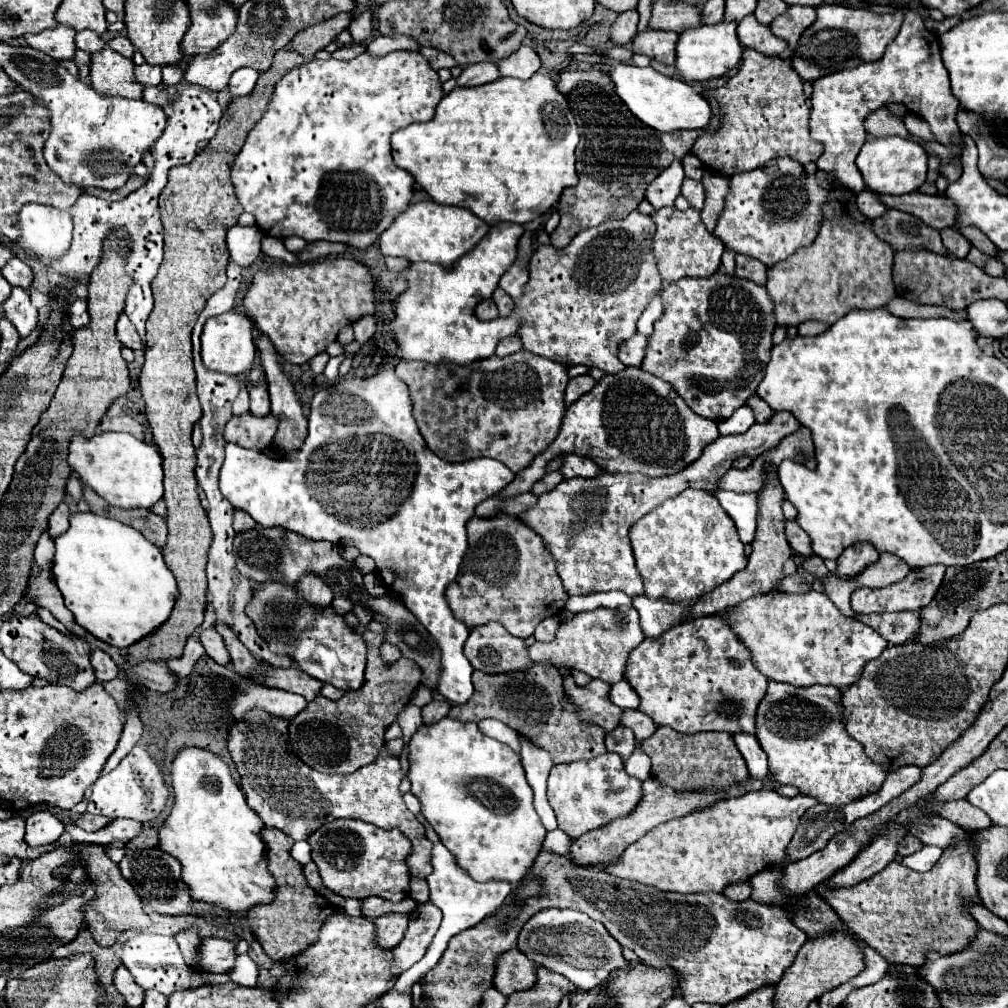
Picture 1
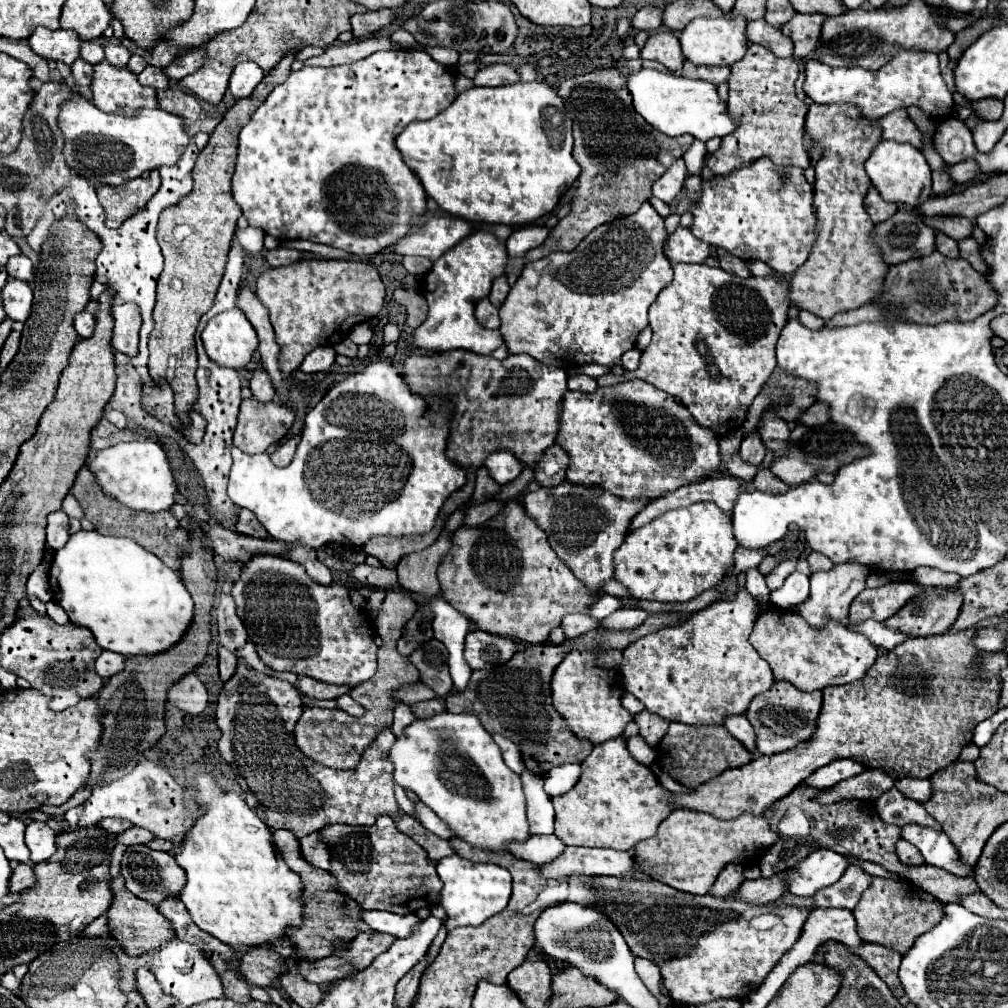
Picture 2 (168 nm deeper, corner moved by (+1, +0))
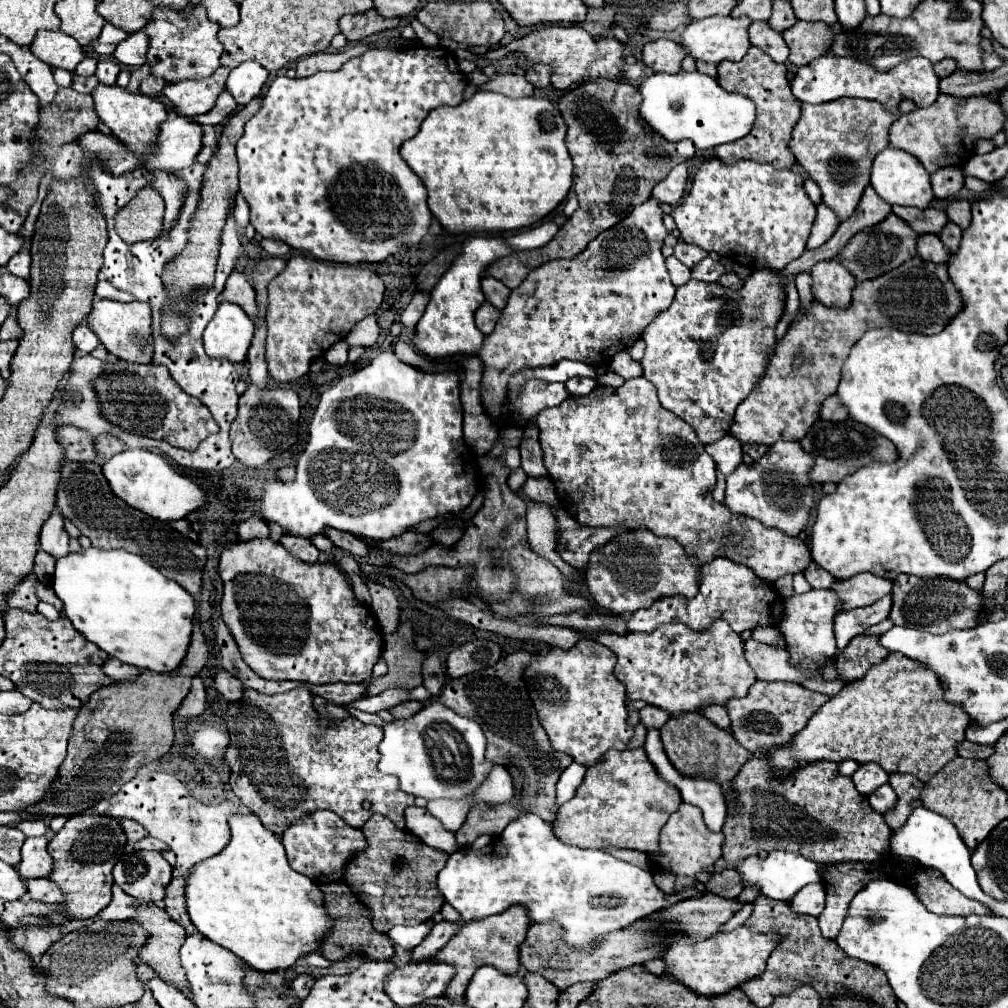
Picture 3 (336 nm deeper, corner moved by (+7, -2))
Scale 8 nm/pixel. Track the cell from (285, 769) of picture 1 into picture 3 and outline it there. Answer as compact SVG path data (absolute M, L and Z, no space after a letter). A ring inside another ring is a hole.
M308 686L276 696L264 696L246 688L242 704L228 704L226 726L230 732L230 746L226 750L226 764L232 770L230 786L242 804L248 806L250 812L256 814L274 834L280 836L292 820L316 810L332 810L346 824L356 828L362 828L372 814L382 814L398 828L404 828L404 810L414 804L414 796L402 792L394 776L386 776L378 770L378 744L382 742L384 732L376 726L362 724L354 716L348 716L338 724L324 722L312 706ZM364 800L372 802L370 810L362 808Z

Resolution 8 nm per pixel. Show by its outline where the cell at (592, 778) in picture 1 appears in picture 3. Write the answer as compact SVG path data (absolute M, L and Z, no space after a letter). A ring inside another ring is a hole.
M644 746L626 750L626 752L608 752L604 762L598 762L596 766L590 766L586 770L584 782L580 784L576 796L568 800L566 804L560 806L558 810L558 820L554 824L554 834L564 842L564 844L576 844L580 848L604 848L604 846L616 846L616 848L630 848L630 850L640 850L646 854L656 854L658 852L658 834L662 826L668 822L670 814L678 810L682 804L680 792L664 782L656 768L648 762Z

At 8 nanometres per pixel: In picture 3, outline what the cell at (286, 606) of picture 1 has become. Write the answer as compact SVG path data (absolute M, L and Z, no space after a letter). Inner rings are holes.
M270 538L264 540L248 540L248 542L232 542L226 546L220 554L220 564L218 564L218 574L224 582L224 596L222 596L222 620L228 626L232 638L236 640L240 654L244 662L260 676L266 680L296 680L296 682L306 682L306 684L334 684L334 682L368 682L372 678L372 668L382 656L382 634L376 628L376 616L372 616L372 610L356 600L350 582L342 574L342 570L336 564L322 564L322 562L302 562L294 554L290 554L286 548L282 548L280 542L274 542Z

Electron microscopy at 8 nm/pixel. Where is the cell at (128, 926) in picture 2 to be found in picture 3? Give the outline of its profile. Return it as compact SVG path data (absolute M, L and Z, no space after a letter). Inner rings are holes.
M140 902L140 916L134 918L134 922L138 922L140 926L144 926L148 932L150 932L150 938L148 938L148 944L140 950L140 958L156 970L156 974L170 986L186 992L188 988L188 980L186 980L186 972L180 964L180 948L182 944L186 942L186 930L176 922L172 920L164 910L156 908L156 906L148 906L144 902Z

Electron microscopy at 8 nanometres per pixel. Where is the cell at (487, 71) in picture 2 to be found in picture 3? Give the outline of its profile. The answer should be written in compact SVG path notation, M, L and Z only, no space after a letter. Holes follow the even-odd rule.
M496 74L490 82L482 84L482 90L492 90L500 92L508 98L522 98L522 96L532 96L534 86L524 78L524 76L514 76L514 74Z

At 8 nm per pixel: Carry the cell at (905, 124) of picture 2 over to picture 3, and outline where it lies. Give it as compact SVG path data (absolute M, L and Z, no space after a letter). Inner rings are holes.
M940 94L928 108L916 108L910 114L902 114L890 128L890 146L900 148L916 156L924 168L934 174L946 166L964 166L974 154L974 146L980 138L992 140L1004 126L1004 112L1000 104L988 96L956 98Z

